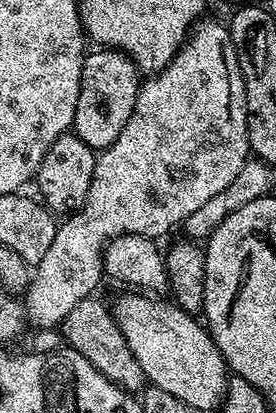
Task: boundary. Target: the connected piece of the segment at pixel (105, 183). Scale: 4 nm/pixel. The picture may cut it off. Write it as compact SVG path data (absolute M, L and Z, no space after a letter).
M200 19L187 43L160 72L140 83L135 109L129 122L125 122L125 130L117 134L117 142L96 155L93 182L89 182L89 194L83 207L56 227L45 258L34 265L30 284L25 289L25 316L37 327L62 325L69 310L94 293L91 291L105 276L103 252L108 241L129 234L160 238L170 228L178 224L180 227L193 210L201 210L213 194L221 194L221 190L241 174L241 166L249 159L245 82L230 27L224 21L222 24L219 20L207 19Z

